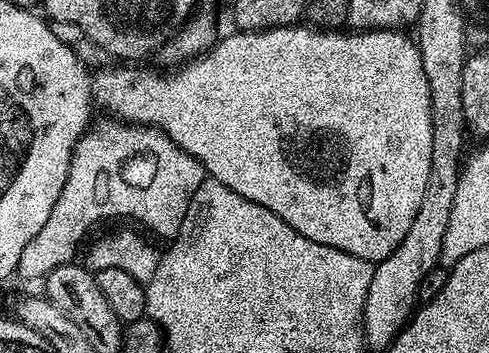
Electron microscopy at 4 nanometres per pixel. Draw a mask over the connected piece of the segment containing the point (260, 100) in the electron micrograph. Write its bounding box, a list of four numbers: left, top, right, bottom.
[104,25,434,265]

